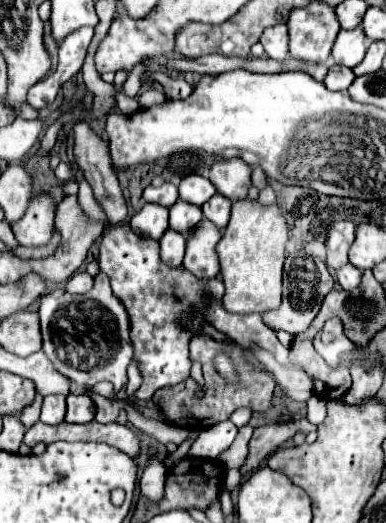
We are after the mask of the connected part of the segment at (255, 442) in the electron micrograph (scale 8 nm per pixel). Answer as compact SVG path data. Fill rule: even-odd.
M289 421L257 427L249 441L249 455L243 467L239 469L241 475L253 473L263 459L267 459L273 451L277 451L285 441L289 441L299 431L307 431L307 421Z

